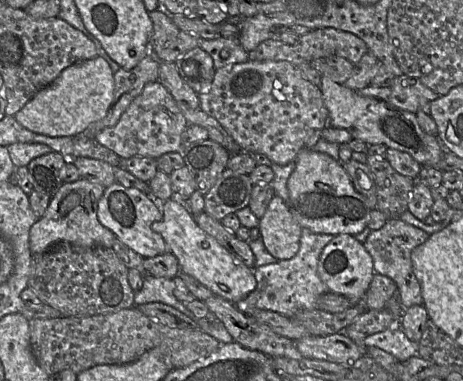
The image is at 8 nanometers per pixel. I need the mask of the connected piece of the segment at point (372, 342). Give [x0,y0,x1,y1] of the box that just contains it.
[361,325,419,362]

